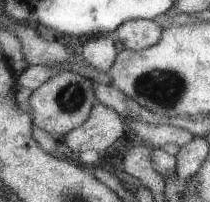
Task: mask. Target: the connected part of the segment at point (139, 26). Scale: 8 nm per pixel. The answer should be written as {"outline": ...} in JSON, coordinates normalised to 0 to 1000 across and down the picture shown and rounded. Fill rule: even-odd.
{"outline":[[[619,99],[552,149],[543,183],[610,243],[690,248],[762,213],[776,134],[757,99]]]}

